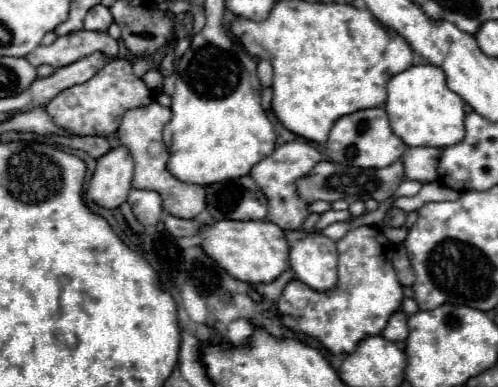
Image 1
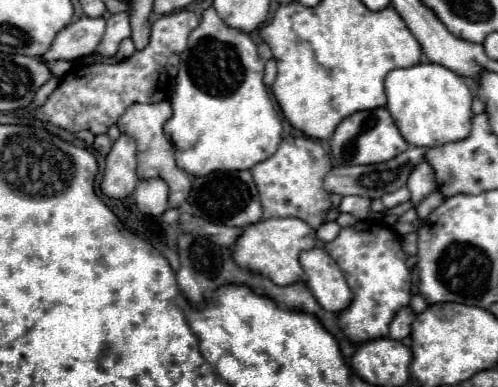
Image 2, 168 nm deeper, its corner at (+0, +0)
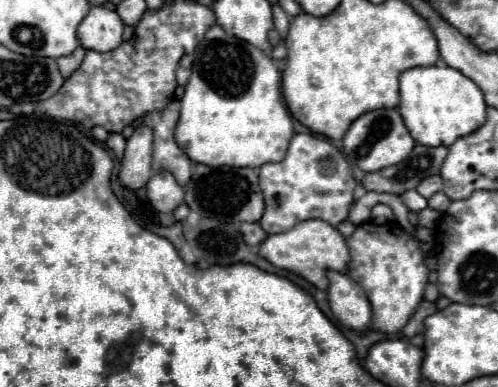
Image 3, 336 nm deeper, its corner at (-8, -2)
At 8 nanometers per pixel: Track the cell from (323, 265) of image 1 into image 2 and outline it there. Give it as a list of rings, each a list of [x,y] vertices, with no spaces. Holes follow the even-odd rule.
[[[322,246],[302,252],[300,264],[306,276],[304,282],[324,310],[340,314],[340,310],[346,310],[350,306],[352,290],[348,288],[338,264]]]

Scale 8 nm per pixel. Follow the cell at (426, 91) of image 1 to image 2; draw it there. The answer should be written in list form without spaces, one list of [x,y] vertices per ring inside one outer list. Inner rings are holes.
[[[416,64],[386,76],[386,96],[400,134],[410,146],[440,146],[464,140],[472,128],[472,92],[468,82],[440,64]]]

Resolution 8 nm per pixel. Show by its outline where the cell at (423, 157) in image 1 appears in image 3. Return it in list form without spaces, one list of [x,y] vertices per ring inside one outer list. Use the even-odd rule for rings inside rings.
[[[436,174],[436,176],[428,176],[428,178],[424,178],[420,184],[418,184],[418,194],[422,194],[424,198],[430,198],[432,194],[436,194],[436,192],[440,192],[442,190],[442,178]]]

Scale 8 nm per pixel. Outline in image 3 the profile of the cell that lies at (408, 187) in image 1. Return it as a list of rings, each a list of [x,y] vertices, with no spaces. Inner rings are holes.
[[[408,190],[408,192],[400,194],[400,198],[402,198],[404,206],[406,206],[408,210],[412,210],[412,212],[420,212],[420,210],[426,208],[426,198],[420,196],[416,190]]]

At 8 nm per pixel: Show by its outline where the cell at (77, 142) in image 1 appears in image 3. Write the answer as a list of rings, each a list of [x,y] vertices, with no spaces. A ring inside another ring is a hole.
[[[110,134],[108,140],[106,140],[106,146],[116,154],[116,158],[122,158],[122,154],[124,154],[124,146],[126,146],[126,140],[122,138],[122,134]]]

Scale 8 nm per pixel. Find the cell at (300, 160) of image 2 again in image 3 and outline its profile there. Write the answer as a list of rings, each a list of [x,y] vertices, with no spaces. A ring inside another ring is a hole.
[[[296,134],[290,140],[288,154],[282,162],[260,166],[260,188],[266,202],[260,226],[266,234],[278,234],[310,218],[324,220],[330,226],[344,222],[354,202],[352,192],[356,188],[356,180],[336,146],[312,134]]]

